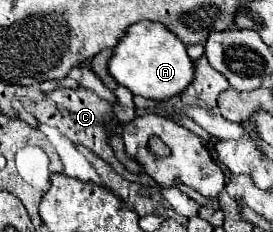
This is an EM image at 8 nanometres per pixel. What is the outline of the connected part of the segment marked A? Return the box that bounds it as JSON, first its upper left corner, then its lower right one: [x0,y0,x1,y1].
[109,22,195,100]

